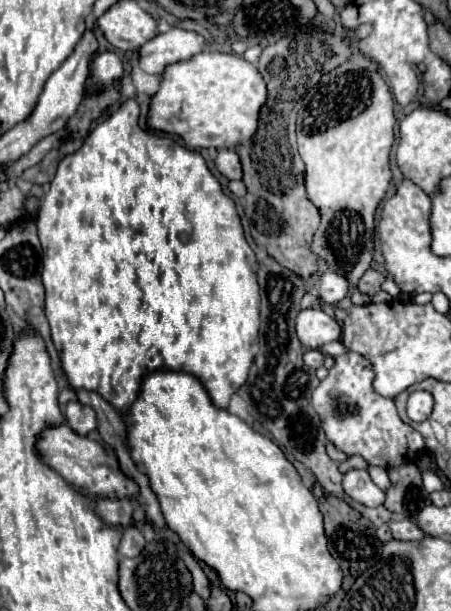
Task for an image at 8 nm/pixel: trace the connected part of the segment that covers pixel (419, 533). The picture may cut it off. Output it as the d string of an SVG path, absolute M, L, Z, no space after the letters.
M395 518L389 522L389 528L395 540L421 540L425 536L423 530L409 518Z

